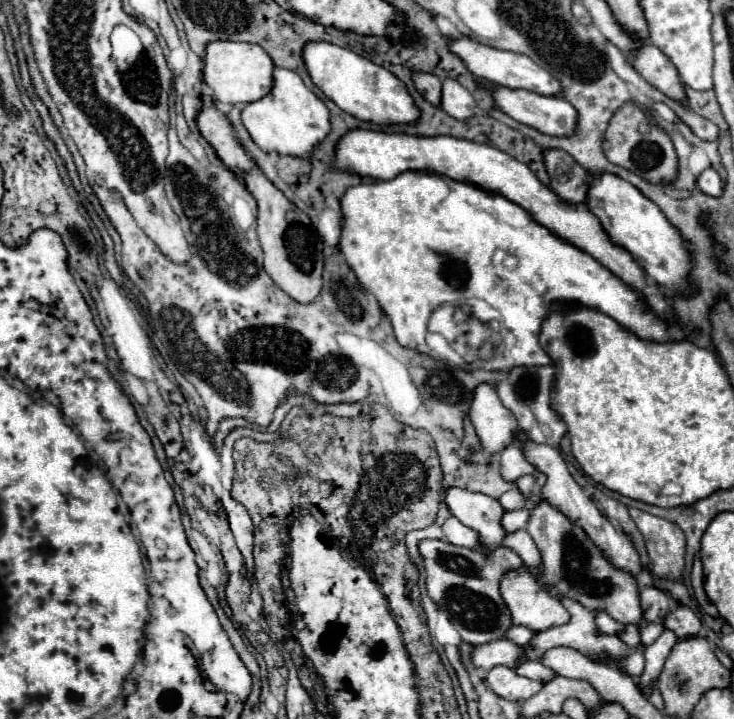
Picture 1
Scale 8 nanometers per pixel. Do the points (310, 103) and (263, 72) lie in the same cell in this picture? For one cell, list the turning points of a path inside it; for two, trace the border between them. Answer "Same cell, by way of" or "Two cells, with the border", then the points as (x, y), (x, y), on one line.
Two cells, with the border (242, 106), (244, 104), (254, 103), (255, 101), (258, 101), (259, 99), (266, 97), (273, 90), (273, 73), (276, 68)

